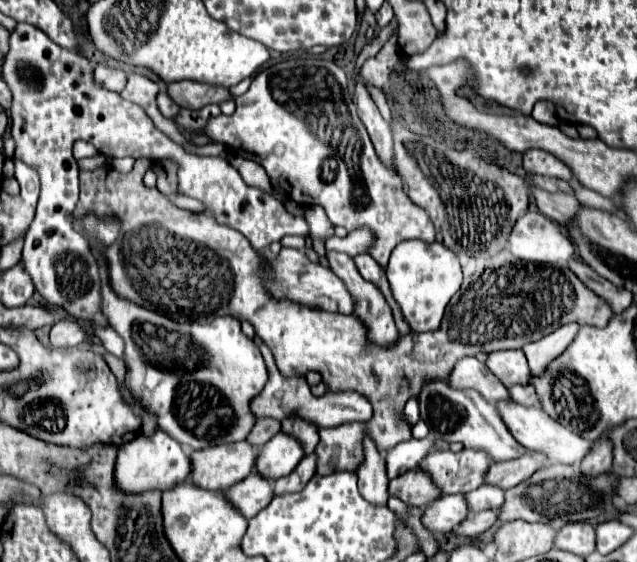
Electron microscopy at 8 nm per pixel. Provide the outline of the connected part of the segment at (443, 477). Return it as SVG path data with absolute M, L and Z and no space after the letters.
M484 450L432 452L420 464L432 474L442 494L468 494L480 488L494 460Z

